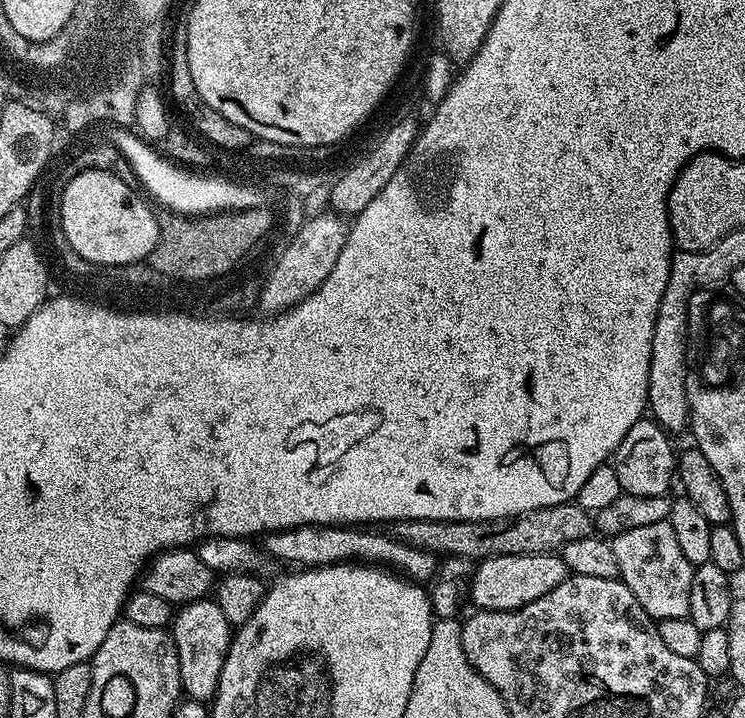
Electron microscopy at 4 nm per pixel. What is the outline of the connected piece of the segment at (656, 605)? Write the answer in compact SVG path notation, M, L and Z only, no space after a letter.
M667 520L654 522L654 526L638 526L634 530L626 530L611 537L610 543L614 558L618 558L619 579L623 580L625 586L634 594L634 598L638 598L642 610L646 610L646 614L652 617L653 621L687 616L690 610L690 582L694 565L686 562L678 541L674 539L674 530L670 530Z

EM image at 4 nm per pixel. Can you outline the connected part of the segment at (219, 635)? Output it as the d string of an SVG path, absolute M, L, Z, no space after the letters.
M205 598L179 605L170 620L170 635L178 654L178 670L183 695L189 700L211 701L218 690L222 666L232 644L233 625L226 622L215 599Z

